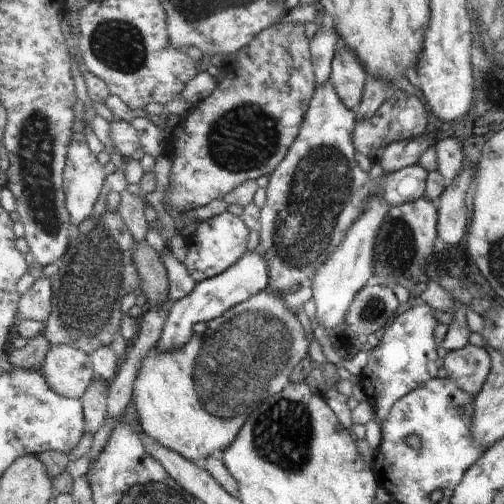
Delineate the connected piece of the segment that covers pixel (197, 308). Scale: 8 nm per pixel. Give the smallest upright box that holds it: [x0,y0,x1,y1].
[156,246,269,351]

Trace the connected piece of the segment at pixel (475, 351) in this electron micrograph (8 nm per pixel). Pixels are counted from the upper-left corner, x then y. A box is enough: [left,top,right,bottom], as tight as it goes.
[442,345,491,397]

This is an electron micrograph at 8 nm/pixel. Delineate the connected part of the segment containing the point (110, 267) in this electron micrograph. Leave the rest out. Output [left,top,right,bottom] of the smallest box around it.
[42,209,138,355]

